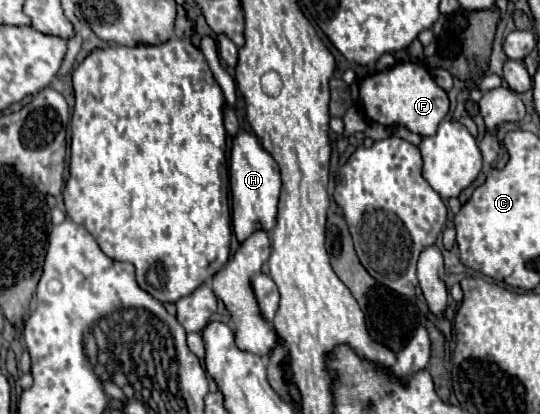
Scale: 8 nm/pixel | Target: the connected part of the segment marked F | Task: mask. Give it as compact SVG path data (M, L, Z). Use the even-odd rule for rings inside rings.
M396 64L384 72L376 72L360 84L360 102L366 118L382 124L382 126L406 126L410 132L418 136L432 136L438 130L438 124L448 112L448 96L446 92L432 80L430 72L420 64Z

